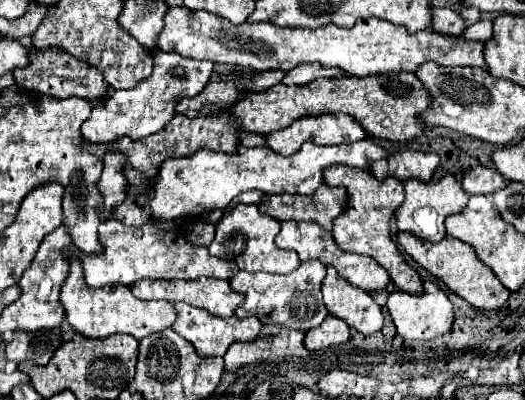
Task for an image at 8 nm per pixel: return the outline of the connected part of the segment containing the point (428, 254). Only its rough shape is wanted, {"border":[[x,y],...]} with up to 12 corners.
{"border":[[397,241],[475,309],[499,309],[509,291],[465,241]]}

